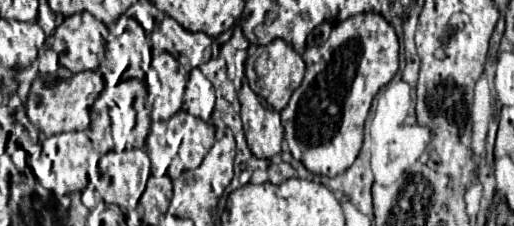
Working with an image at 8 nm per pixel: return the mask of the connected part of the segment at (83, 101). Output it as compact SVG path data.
M58 68L56 78L54 76L48 80L38 78L32 84L32 90L26 102L30 122L46 136L52 136L58 132L70 132L70 130L86 130L90 126L90 104L98 96L96 86L90 80L92 76L94 72L80 72L74 76L66 68Z

